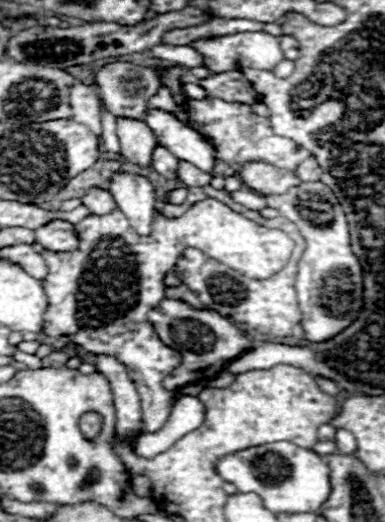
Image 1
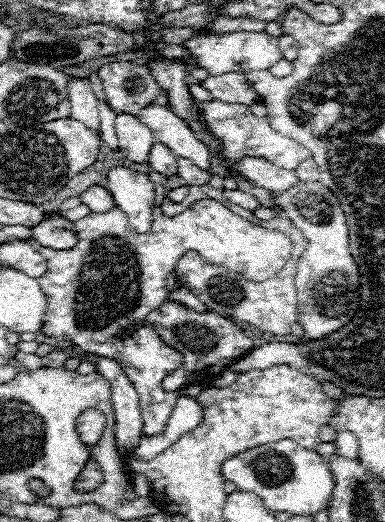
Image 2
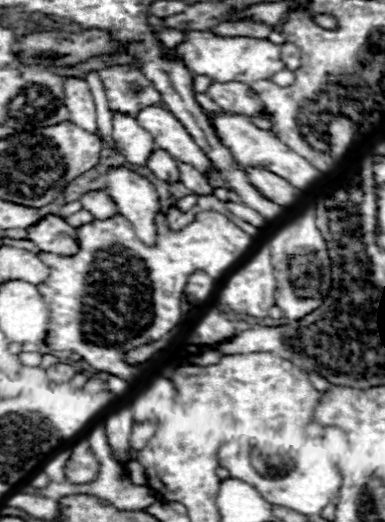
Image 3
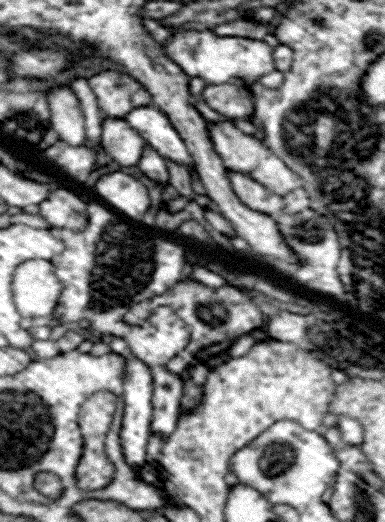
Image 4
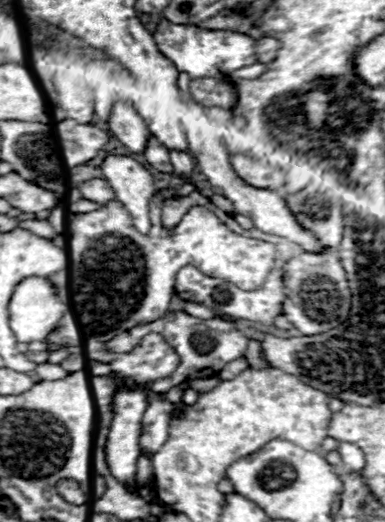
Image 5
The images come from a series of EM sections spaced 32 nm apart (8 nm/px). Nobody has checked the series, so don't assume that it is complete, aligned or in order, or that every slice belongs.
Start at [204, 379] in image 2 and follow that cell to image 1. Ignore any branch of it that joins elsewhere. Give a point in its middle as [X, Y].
[207, 341]

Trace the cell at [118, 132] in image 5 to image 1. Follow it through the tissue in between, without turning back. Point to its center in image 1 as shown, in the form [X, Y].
[137, 140]

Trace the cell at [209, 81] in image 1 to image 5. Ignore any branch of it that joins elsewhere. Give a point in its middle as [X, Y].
[206, 91]

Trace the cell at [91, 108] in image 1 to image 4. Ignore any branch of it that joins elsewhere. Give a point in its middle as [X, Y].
[66, 117]

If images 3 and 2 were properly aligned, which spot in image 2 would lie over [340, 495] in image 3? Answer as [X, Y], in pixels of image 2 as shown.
[337, 497]

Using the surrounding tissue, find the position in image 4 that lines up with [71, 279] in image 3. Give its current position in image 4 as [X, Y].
[82, 252]

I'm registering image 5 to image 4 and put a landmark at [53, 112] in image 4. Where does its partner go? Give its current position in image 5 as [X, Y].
[62, 93]

